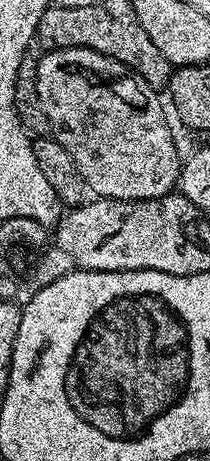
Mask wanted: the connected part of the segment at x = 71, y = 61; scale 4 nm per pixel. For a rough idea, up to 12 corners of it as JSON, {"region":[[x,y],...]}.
{"region":[[84,47],[39,55],[50,134],[100,199],[179,182],[160,92]]}

